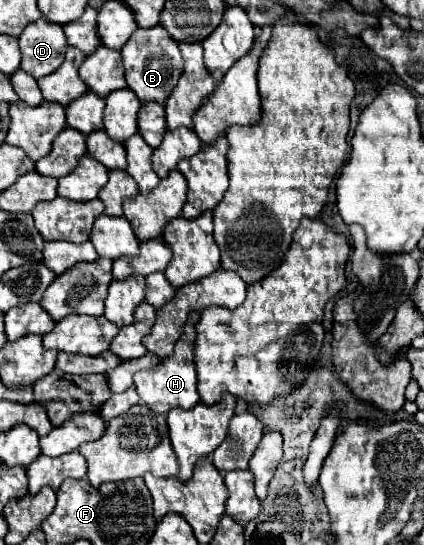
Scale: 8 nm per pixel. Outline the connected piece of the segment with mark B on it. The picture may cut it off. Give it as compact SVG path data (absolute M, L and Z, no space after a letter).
M154 26L152 30L136 30L132 40L122 48L122 62L126 70L128 88L138 96L140 102L158 102L164 104L172 94L180 74L182 74L182 56L178 44L170 38L164 26Z

